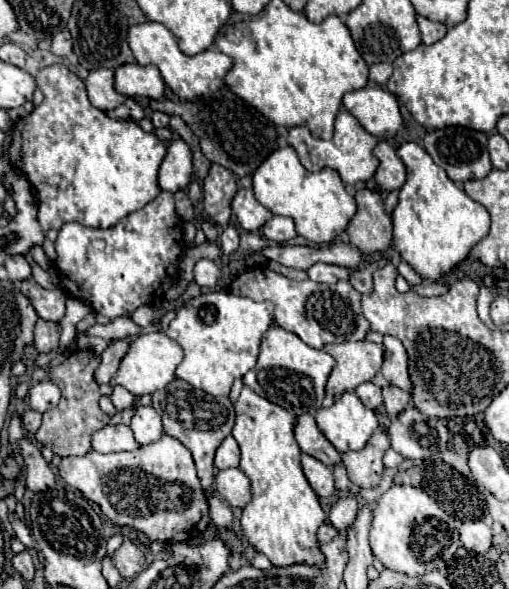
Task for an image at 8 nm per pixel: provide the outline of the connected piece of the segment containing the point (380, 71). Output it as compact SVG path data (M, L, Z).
M382 62L382 64L370 66L370 82L372 82L372 84L384 86L384 84L388 82L390 74L392 74L392 64L390 64L390 62Z

